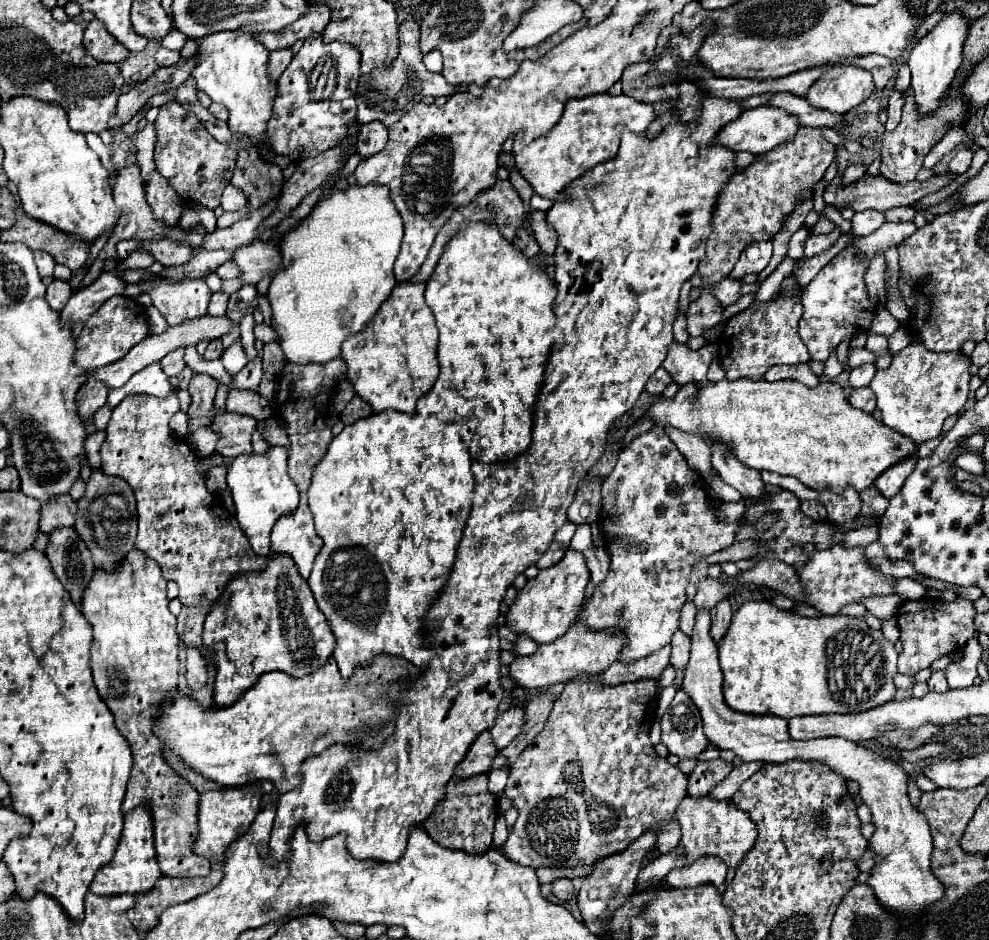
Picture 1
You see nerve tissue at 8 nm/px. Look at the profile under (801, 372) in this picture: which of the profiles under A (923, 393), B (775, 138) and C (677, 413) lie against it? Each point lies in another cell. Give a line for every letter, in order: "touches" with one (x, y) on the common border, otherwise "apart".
A: apart
B: apart
C: touches (793, 380)

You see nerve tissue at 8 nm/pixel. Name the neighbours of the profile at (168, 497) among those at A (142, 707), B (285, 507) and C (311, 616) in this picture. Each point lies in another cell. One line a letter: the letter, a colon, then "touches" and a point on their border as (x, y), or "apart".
A: touches (155, 562)
B: touches (247, 539)
C: touches (238, 576)

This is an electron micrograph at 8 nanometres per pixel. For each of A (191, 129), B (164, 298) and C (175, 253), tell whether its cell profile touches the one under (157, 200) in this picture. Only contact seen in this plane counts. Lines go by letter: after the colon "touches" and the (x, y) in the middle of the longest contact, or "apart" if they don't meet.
A: touches (171, 185)
B: apart
C: apart

